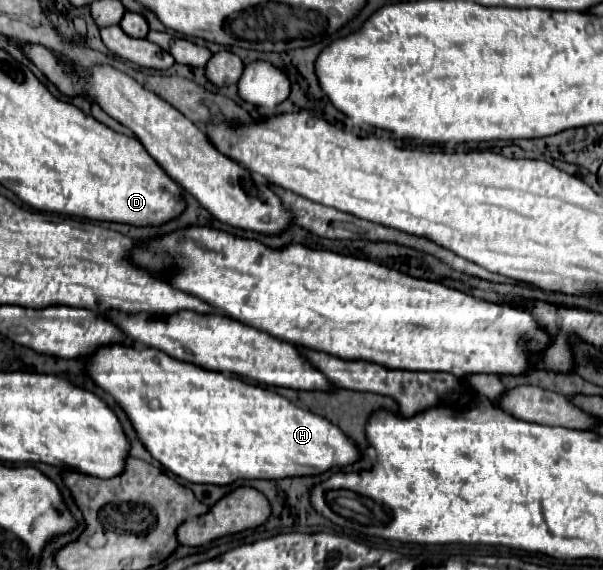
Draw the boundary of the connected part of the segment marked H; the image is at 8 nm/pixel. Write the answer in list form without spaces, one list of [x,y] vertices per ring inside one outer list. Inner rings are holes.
[[[107,346],[89,358],[87,372],[121,404],[153,458],[187,482],[227,486],[235,480],[317,476],[335,466],[349,466],[361,456],[357,444],[341,428],[305,408],[295,406],[277,392],[259,384],[243,382],[237,376],[209,372],[195,364],[179,362],[155,348]]]

